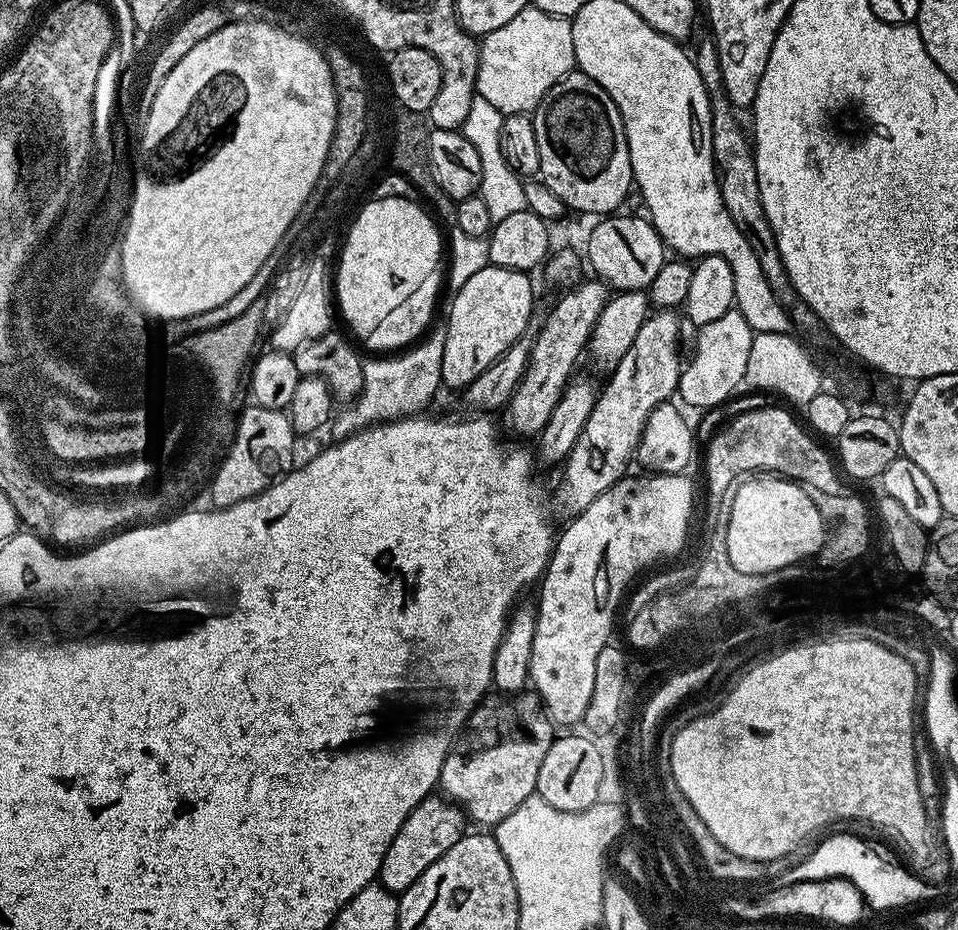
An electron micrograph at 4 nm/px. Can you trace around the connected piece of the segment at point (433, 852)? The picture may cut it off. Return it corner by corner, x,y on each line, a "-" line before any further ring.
433,794
428,796
414,810
410,810
410,818
402,822
402,830
394,834
394,842
390,842
390,850
386,850
386,858
380,867
379,883
383,884
389,892
399,894
416,881
454,842
458,842
465,836
466,817
457,806
447,798

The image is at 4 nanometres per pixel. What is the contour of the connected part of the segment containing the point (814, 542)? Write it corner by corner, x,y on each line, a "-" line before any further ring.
748,478
740,485
738,494
734,494
734,506
730,510
730,522
728,523
728,533
724,541
728,547
728,560
732,564
734,570
740,571
746,575
766,574
767,572
782,571
784,568
790,568
804,562
807,556
815,557
824,544
825,527
822,514
818,510
818,506
814,506
814,502
810,502
807,491
799,483
783,478

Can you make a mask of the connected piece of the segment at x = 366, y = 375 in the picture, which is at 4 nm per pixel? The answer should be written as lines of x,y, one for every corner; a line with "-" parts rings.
433,327
423,338
395,354
380,354
364,360
362,390
355,398
347,401
344,408
335,413
331,421
333,437
345,440
362,428
382,424
385,420
400,420
403,416
414,416
424,408
442,388
442,350
446,350
447,327

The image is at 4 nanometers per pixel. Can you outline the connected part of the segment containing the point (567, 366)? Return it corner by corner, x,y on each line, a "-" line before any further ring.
581,279
579,284
569,287
565,291
568,293
553,306
552,313
545,318
544,325
539,331
535,331
536,341
528,356
524,378
502,412
505,426
516,436
535,437
546,426
546,422
550,422
550,414
554,406
558,406
558,398
577,371
575,368
580,355
585,355
594,322
598,322
598,316
602,314
610,295
610,289
603,280
591,279

